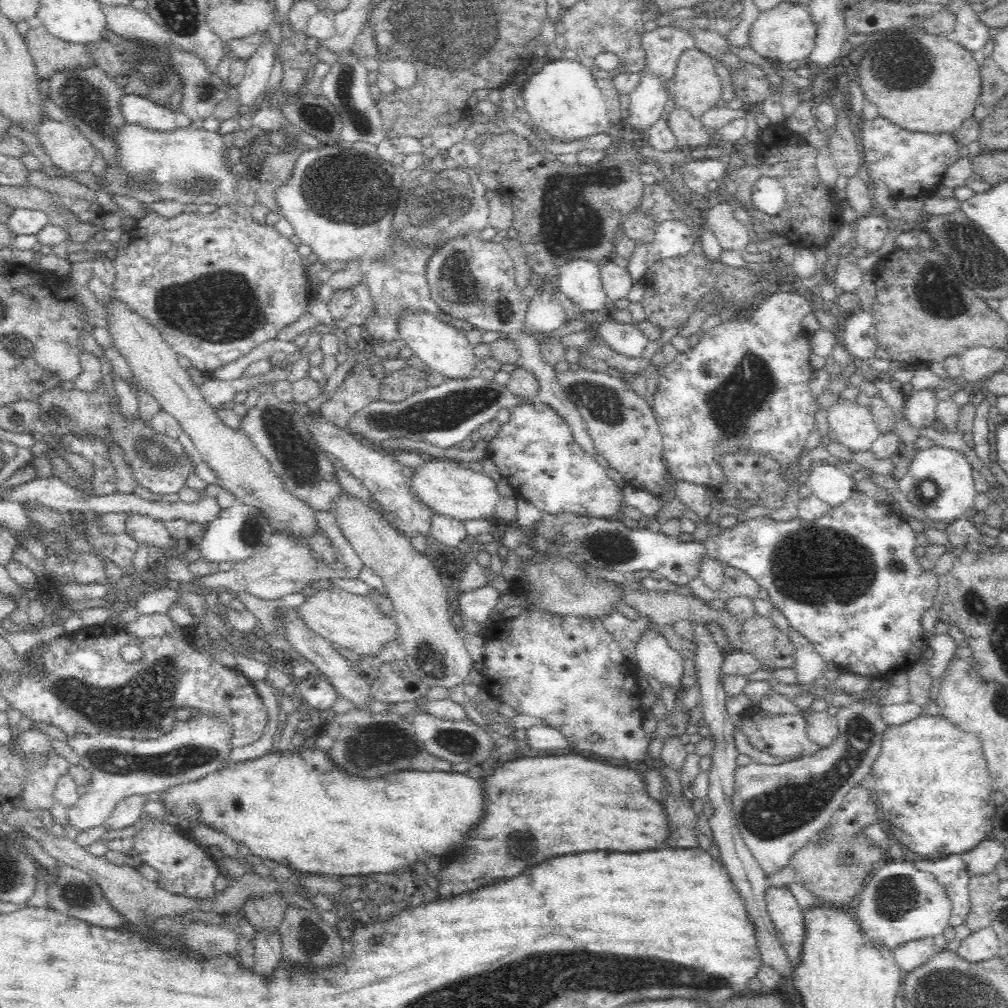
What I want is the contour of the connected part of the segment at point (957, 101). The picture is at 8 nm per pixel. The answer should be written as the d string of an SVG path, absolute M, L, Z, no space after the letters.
M910 25L880 33L866 46L868 48L861 54L862 58L858 64L858 84L864 100L872 102L878 109L879 116L886 118L894 126L910 132L957 132L962 123L973 116L981 94L980 62L977 62L972 53L956 40L940 34L928 34L924 29Z

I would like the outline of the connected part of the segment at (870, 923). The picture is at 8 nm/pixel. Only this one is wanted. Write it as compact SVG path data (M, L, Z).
M905 860L878 866L859 892L853 905L855 921L865 942L896 950L906 942L935 937L946 930L949 919L949 900L928 872L920 872Z

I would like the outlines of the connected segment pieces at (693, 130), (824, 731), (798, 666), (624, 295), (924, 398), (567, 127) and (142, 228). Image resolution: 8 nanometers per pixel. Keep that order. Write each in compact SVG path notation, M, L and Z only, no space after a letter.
M679 106L670 112L668 125L676 137L678 148L690 150L716 143L716 137L700 120Z
M808 711L804 717L808 741L821 749L831 746L839 738L836 716L829 715L826 711Z
M790 627L786 633L789 641L796 647L793 669L797 674L797 683L802 688L810 686L816 678L822 675L826 662L823 662L811 642L802 636L798 630Z
M613 259L599 264L599 268L603 291L607 298L614 302L627 299L633 284L629 271L615 264Z
M924 388L912 392L904 406L904 418L910 426L914 426L916 432L922 432L924 428L932 426L937 420L936 404L938 404L937 396L940 395L936 390Z
M548 58L544 62L535 64L532 70L532 78L523 87L521 95L524 99L524 116L530 116L531 123L546 132L550 139L564 142L564 144L578 142L578 140L584 140L584 138L590 138L594 134L604 132L611 122L607 104L597 88L595 79L578 60Z
M238 199L232 204L219 206L210 214L202 214L198 210L192 213L182 212L182 214L174 218L164 218L155 212L149 211L144 217L138 220L137 224L138 238L133 239L124 248L119 248L115 257L112 257L112 263L116 270L116 280L114 283L109 286L102 286L102 288L92 288L90 286L90 290L103 308L106 309L106 306L110 305L113 300L118 301L130 313L134 313L146 320L148 325L158 330L160 337L168 344L168 347L177 356L188 358L191 368L196 368L196 370L200 371L201 375L211 377L212 374L216 374L218 368L226 366L228 362L244 357L265 341L276 339L278 332L296 322L307 311L310 300L307 288L310 281L305 278L304 271L307 265L298 253L297 246L290 241L290 238L281 235L274 226L267 223L260 224L260 222L255 222L252 217L251 208L248 208L248 205L242 203L242 199Z

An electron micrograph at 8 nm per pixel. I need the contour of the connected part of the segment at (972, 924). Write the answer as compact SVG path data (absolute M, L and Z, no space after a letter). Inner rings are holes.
M996 872L972 878L968 884L969 911L965 925L971 932L986 928L991 923L991 906L999 898L996 886L1000 880Z

